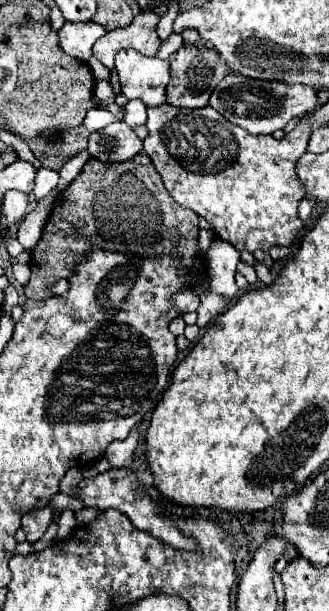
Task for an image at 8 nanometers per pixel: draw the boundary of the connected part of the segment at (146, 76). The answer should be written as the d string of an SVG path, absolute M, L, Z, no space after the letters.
M134 49L120 51L116 55L116 71L120 75L122 93L128 99L140 99L146 107L160 107L166 103L166 85L170 81L170 65L156 57L146 57Z

